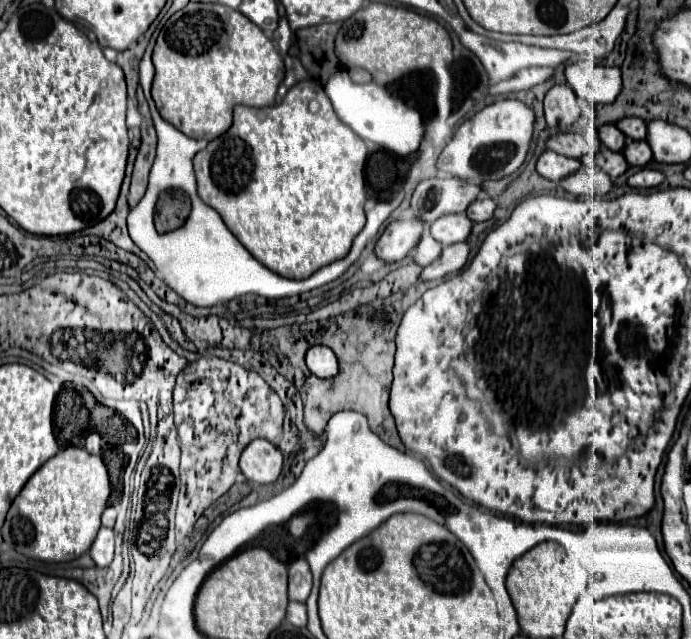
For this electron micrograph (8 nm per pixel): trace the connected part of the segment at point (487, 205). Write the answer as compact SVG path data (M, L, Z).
M478 198L478 200L474 200L474 204L470 204L470 208L466 210L466 216L472 222L484 222L484 220L492 218L494 208L496 208L494 200L490 200L490 198Z

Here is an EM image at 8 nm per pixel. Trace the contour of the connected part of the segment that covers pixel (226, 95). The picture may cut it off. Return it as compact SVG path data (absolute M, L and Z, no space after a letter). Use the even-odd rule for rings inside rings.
M188 2L182 10L178 10L176 14L172 14L164 28L160 30L158 34L158 40L156 40L156 46L154 46L154 52L152 52L152 62L154 62L154 68L156 68L156 74L154 74L154 82L152 82L152 98L154 98L154 104L160 112L160 116L170 122L174 128L178 128L182 134L190 136L190 138L196 138L196 140L214 140L218 138L220 134L224 134L230 124L232 124L232 108L236 104L244 104L244 106L272 106L274 104L274 98L276 98L276 90L280 86L280 80L284 78L284 62L278 54L278 50L274 48L274 44L264 36L264 32L252 24L244 14L240 14L238 10L232 10L228 6L222 6L222 4L202 4L202 2Z

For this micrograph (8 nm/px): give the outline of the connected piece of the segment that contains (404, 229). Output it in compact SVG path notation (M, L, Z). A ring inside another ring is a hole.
M416 218L404 222L392 222L376 242L374 254L386 264L400 262L412 252L420 234L422 234L422 222Z

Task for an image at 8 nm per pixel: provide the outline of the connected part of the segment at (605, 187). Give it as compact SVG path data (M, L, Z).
M580 168L578 172L566 176L560 186L574 196L604 196L612 188L612 178L602 170Z

